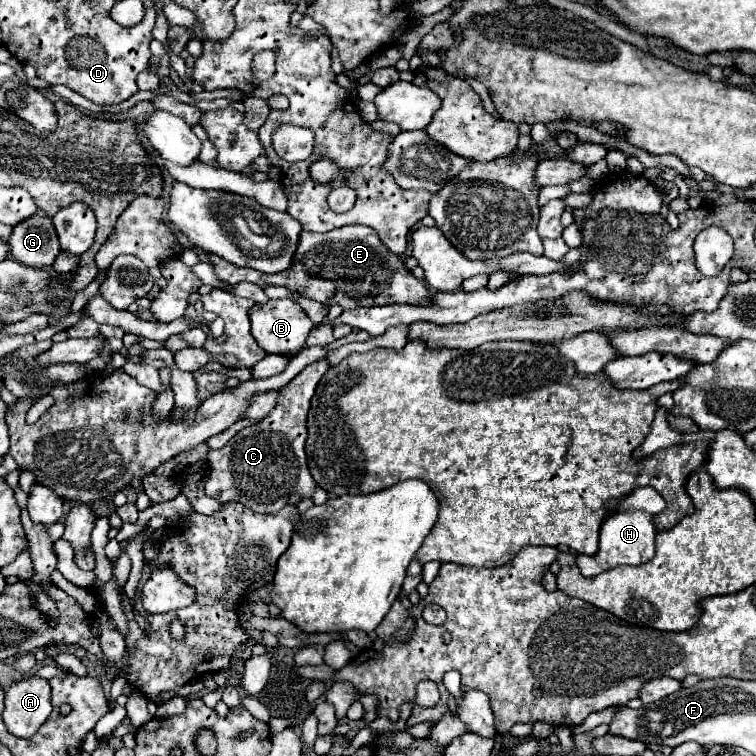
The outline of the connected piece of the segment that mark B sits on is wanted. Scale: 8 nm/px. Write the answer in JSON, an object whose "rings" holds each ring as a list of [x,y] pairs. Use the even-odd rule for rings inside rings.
{"rings":[[[269,300],[267,304],[255,304],[251,308],[251,334],[265,354],[299,354],[305,348],[305,338],[315,326],[309,316],[293,300]]]}

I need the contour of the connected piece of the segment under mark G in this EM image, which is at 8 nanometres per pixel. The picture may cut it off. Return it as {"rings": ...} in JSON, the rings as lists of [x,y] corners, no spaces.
{"rings":[[[41,210],[31,218],[15,224],[7,244],[11,248],[9,252],[13,260],[33,268],[53,264],[53,260],[61,252],[55,224],[51,222],[51,216],[43,214]]]}

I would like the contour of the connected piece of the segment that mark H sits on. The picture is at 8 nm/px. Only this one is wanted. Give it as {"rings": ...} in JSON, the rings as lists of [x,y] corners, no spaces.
{"rings":[[[635,488],[615,510],[609,510],[607,518],[599,530],[599,552],[593,556],[577,556],[577,566],[583,576],[597,576],[599,572],[623,566],[623,564],[643,564],[655,554],[655,516],[665,510],[665,500],[653,488]]]}

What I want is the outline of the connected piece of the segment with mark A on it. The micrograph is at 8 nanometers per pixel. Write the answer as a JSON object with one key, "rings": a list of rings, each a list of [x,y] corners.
{"rings":[[[29,676],[5,692],[3,722],[15,736],[33,738],[49,714],[51,688],[47,680]]]}

